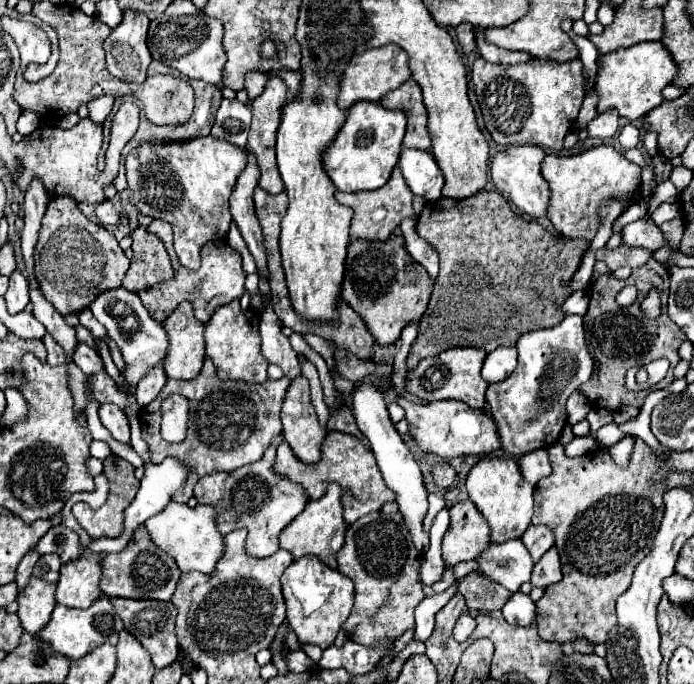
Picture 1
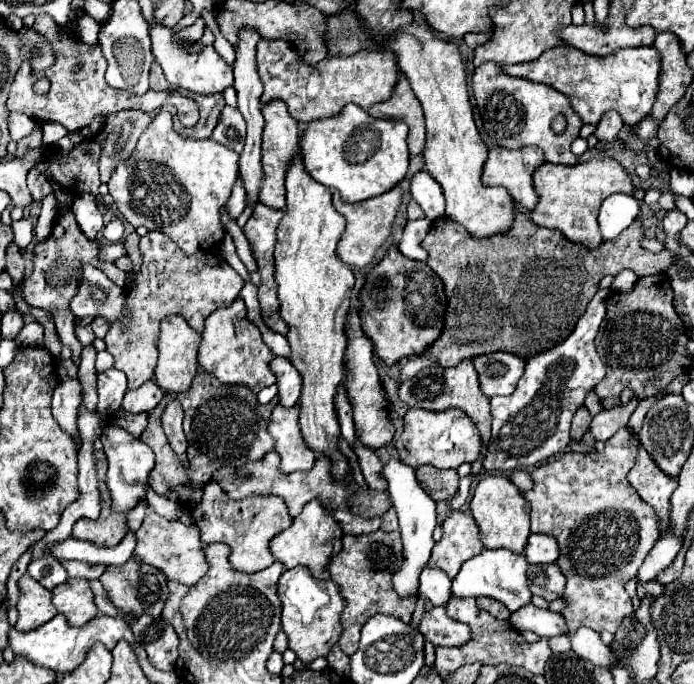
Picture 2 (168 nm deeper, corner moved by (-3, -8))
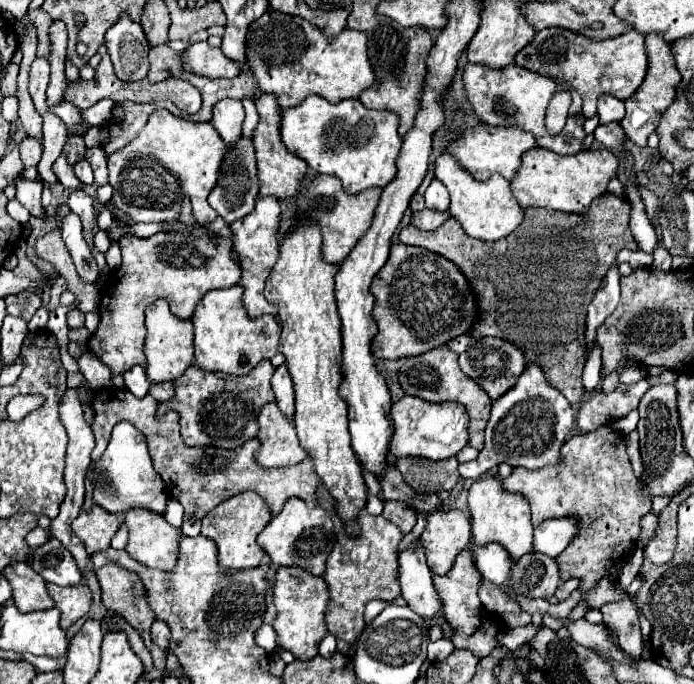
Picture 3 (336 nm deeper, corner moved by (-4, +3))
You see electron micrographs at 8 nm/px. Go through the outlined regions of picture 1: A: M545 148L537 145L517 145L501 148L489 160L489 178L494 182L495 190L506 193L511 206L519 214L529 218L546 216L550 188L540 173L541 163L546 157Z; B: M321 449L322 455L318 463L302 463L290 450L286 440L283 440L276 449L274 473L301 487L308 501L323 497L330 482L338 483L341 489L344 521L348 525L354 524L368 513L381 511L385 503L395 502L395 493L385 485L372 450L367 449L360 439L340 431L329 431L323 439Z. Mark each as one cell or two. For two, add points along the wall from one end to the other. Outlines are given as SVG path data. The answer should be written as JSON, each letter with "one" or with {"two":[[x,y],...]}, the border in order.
{"A":"one","B":"one"}

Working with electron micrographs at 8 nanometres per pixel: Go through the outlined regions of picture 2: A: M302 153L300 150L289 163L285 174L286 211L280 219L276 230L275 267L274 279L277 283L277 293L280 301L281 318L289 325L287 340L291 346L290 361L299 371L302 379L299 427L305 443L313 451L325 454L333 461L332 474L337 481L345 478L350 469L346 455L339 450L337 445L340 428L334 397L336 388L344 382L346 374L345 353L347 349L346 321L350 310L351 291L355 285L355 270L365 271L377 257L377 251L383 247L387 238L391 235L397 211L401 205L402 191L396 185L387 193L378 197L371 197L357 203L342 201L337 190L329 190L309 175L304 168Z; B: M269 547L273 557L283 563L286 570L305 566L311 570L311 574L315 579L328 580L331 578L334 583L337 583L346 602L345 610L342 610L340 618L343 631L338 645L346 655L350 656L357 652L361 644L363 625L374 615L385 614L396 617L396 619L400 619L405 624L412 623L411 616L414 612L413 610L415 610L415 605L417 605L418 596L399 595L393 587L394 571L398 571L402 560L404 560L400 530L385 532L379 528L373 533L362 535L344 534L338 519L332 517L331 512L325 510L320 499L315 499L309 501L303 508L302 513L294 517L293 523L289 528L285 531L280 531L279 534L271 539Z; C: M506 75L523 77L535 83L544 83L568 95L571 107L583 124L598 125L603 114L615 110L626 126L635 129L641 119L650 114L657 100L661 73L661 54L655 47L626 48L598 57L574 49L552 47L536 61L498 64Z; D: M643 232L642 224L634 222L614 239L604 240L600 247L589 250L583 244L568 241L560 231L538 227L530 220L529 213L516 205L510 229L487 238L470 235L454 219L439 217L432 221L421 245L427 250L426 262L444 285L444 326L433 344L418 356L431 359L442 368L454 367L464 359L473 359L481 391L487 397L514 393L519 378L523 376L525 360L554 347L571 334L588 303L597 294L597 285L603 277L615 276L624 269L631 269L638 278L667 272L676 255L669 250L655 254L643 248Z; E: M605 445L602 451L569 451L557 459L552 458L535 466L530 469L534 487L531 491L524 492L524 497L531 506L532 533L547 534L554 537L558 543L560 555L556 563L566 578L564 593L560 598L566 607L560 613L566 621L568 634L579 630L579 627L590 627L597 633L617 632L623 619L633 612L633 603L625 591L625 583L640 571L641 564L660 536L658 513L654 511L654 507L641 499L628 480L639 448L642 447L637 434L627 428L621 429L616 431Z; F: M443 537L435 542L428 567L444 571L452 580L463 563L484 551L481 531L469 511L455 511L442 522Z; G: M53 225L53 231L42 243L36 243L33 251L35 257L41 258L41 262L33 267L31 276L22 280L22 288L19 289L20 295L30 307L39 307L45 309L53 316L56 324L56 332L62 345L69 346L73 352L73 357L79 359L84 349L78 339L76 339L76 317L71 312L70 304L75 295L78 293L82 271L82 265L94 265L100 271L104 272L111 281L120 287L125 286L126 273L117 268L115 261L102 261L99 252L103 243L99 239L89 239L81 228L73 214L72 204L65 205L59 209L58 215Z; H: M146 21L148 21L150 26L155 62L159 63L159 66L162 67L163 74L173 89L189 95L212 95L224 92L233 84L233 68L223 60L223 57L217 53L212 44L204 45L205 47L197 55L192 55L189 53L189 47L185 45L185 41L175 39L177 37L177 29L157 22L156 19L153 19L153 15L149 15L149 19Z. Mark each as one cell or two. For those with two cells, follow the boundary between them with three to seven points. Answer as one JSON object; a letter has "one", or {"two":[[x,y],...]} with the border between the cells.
{"A":{"two":[[332,190],[331,204],[345,220],[344,231],[336,246],[336,255],[355,269]]},"B":{"two":[[344,534],[340,550],[330,559],[327,565],[330,577]]},"C":"one","D":{"two":[[473,359],[479,354],[505,351],[518,354],[524,360]]},"E":"one","F":"one","G":"one","H":"one"}

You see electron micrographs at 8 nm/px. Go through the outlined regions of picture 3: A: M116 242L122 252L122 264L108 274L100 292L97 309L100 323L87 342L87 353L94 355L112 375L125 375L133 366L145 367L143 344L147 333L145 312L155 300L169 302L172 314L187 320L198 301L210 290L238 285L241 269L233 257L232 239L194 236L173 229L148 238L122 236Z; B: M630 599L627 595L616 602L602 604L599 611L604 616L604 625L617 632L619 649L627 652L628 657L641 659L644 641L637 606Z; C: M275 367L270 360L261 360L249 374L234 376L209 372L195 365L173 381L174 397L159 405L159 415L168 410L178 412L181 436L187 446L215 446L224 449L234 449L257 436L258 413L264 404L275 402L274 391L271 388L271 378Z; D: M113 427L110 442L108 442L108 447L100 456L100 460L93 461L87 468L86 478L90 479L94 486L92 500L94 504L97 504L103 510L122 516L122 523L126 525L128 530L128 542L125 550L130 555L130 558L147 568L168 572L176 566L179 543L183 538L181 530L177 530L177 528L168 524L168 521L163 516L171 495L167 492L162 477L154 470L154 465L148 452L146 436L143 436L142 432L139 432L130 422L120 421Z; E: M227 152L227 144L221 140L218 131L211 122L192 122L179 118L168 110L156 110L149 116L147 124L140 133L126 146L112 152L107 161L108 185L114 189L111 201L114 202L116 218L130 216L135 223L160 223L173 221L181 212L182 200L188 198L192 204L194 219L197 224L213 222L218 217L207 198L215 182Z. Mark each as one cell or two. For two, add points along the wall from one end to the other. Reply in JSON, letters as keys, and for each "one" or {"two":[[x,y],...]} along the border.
{"A":"one","B":"one","C":"one","D":{"two":[[121,515],[127,509],[133,507],[142,507],[162,515]]},"E":"one"}

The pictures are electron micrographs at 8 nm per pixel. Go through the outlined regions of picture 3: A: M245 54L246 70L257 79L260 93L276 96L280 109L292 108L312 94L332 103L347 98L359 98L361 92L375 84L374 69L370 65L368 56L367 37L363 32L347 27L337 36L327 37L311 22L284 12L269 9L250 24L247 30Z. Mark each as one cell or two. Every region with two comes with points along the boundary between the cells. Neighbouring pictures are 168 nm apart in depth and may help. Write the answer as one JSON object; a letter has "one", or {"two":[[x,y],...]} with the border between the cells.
{"A":"one"}

